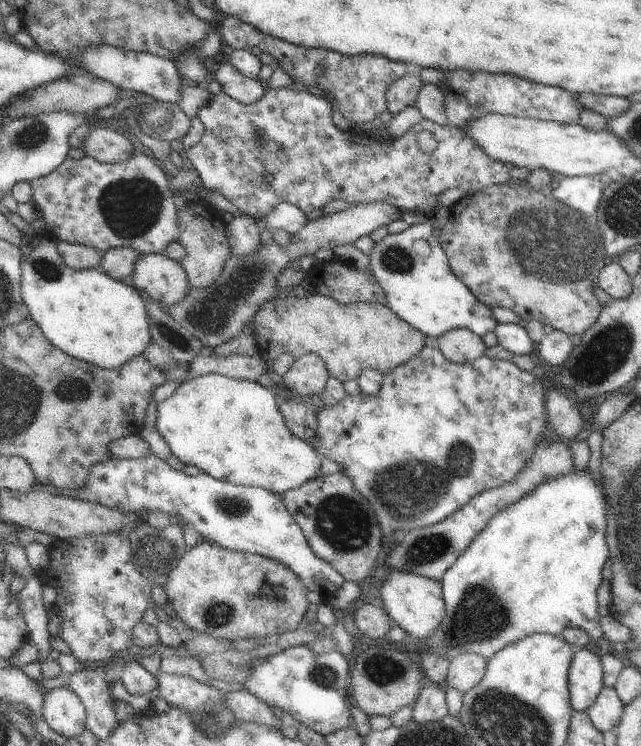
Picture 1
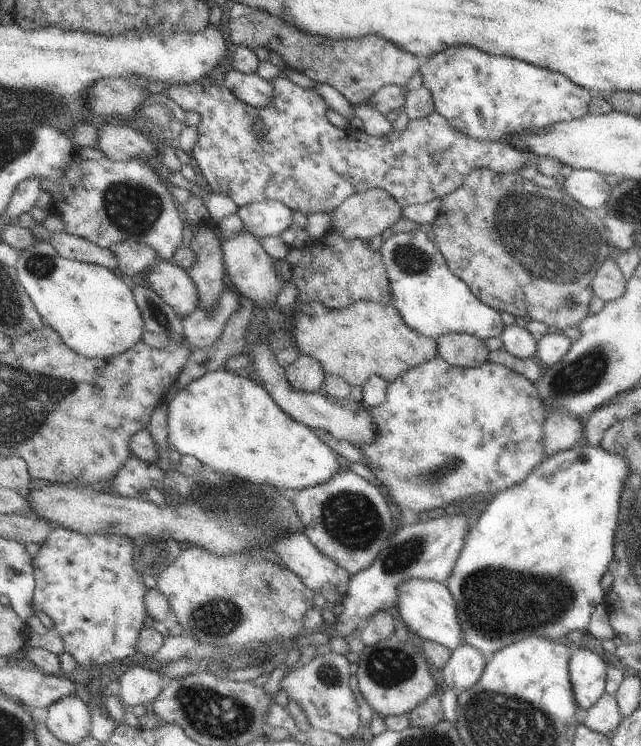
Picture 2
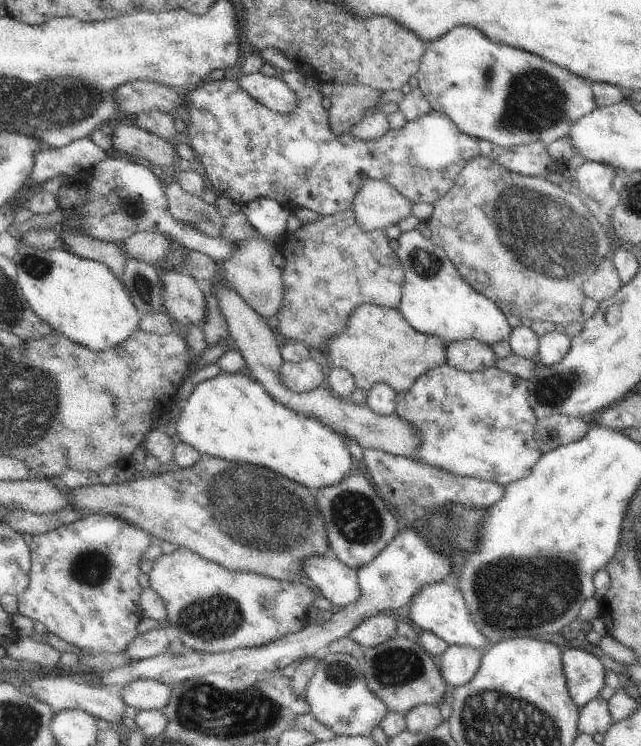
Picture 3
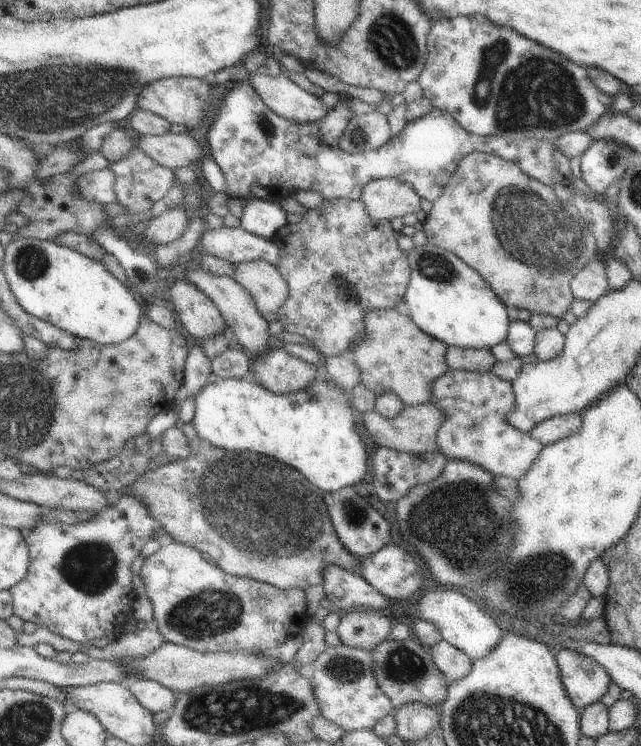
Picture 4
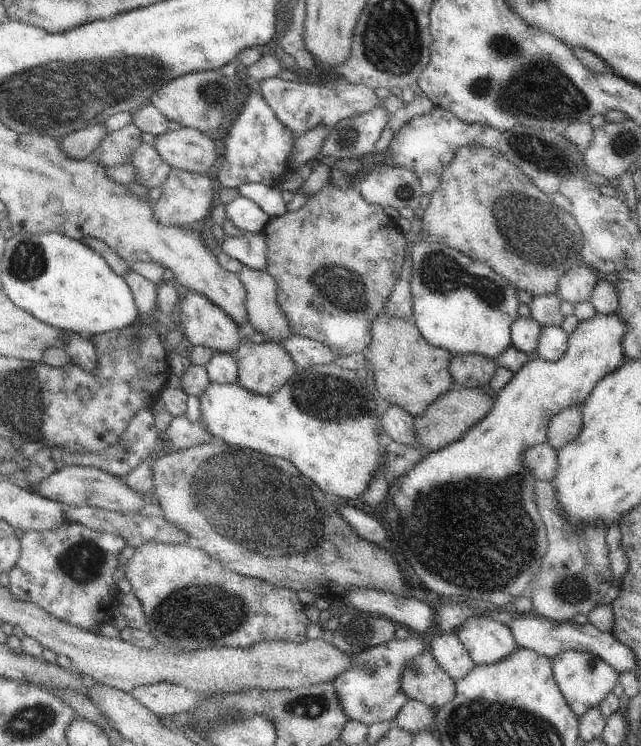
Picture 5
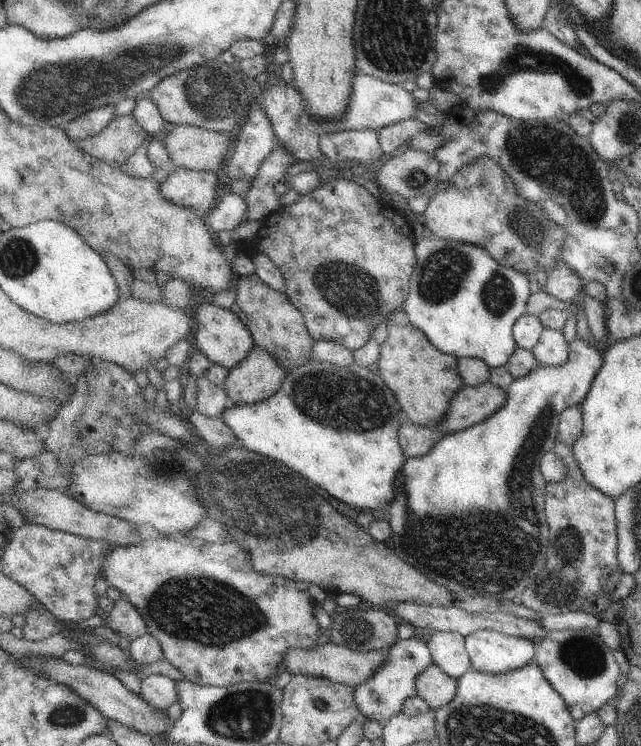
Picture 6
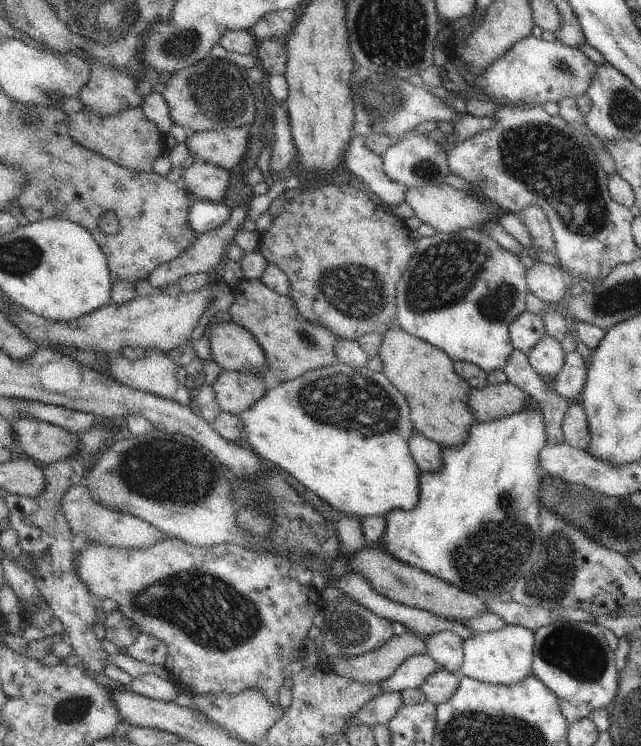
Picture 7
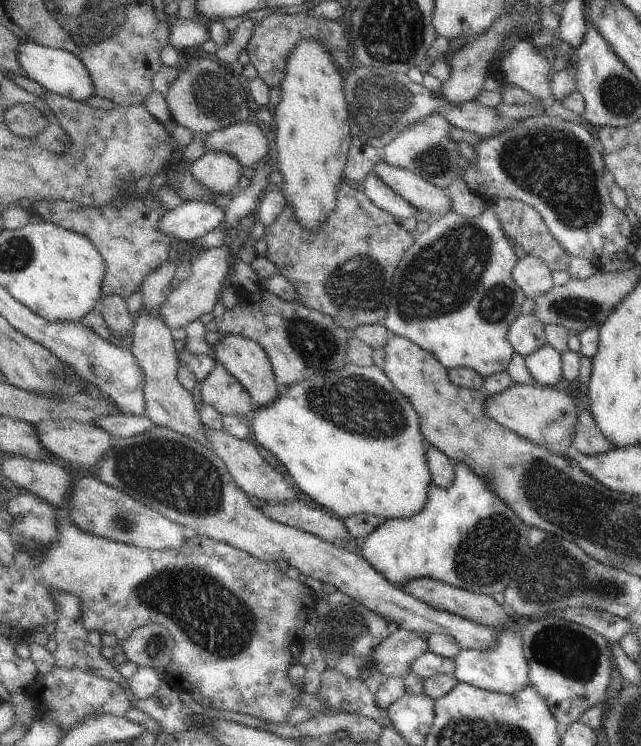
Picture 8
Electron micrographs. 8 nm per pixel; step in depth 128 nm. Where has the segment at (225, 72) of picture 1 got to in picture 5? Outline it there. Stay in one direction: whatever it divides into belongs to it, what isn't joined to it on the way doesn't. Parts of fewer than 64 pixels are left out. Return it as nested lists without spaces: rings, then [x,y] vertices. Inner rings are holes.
[[[340,76],[335,87],[321,85],[316,83],[316,80],[311,84],[269,77],[260,81],[260,92],[263,100],[272,108],[276,119],[287,127],[287,130],[295,133],[296,137],[302,137],[319,125],[333,128],[341,121],[357,118],[378,107],[384,108],[383,94],[374,92],[364,83],[348,83]]]

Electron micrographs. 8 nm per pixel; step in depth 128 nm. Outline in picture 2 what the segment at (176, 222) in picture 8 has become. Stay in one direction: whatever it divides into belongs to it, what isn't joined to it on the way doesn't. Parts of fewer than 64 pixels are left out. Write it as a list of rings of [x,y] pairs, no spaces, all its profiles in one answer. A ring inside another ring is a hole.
[[[265,198],[239,207],[238,216],[246,231],[257,239],[280,236],[294,223],[292,209],[280,201]]]

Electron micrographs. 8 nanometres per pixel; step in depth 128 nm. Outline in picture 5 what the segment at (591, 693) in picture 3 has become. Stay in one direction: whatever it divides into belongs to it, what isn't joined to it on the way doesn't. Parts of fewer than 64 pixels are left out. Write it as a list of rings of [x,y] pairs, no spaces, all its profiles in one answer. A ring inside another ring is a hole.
[[[569,649],[550,658],[553,680],[556,682],[562,697],[568,707],[580,719],[591,709],[599,705],[609,696],[619,683],[619,673],[589,651],[574,651]]]

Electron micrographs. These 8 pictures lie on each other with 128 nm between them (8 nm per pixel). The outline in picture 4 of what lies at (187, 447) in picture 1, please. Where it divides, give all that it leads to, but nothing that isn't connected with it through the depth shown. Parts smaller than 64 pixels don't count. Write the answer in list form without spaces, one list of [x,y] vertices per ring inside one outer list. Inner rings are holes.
[[[318,376],[307,388],[276,395],[260,384],[245,379],[213,378],[195,398],[194,427],[200,439],[217,448],[228,451],[251,451],[278,458],[279,462],[296,468],[313,486],[323,493],[336,492],[355,486],[366,476],[366,446],[354,426],[354,414],[350,410],[352,392],[342,392],[332,378]]]

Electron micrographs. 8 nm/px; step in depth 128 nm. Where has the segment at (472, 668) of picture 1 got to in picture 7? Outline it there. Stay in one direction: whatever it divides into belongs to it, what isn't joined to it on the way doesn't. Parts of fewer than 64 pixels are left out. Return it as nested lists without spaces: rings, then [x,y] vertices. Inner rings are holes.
[[[444,630],[426,638],[427,654],[442,669],[458,674],[463,664],[463,640],[450,630]]]

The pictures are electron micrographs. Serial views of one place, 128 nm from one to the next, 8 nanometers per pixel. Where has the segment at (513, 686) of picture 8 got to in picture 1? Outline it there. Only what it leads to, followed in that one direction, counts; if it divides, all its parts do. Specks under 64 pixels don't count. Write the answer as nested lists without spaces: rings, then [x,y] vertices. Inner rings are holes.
[[[390,572],[380,590],[384,608],[393,622],[403,628],[412,641],[426,640],[432,630],[442,624],[446,605],[442,598],[442,583],[416,572]]]

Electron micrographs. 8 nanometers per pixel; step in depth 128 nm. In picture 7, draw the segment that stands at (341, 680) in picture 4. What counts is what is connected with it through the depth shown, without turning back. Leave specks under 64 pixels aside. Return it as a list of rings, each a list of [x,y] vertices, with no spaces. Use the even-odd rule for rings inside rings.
[[[427,653],[415,655],[408,658],[391,678],[380,683],[382,689],[379,694],[390,691],[403,693],[407,689],[419,689],[426,678],[440,670],[443,670],[442,666]]]

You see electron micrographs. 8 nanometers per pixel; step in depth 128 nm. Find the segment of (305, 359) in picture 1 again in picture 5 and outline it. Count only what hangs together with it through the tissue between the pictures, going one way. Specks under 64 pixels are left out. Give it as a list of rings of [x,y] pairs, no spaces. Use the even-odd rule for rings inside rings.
[[[245,341],[236,356],[236,384],[256,395],[275,394],[299,370],[291,354],[278,342],[253,344]]]

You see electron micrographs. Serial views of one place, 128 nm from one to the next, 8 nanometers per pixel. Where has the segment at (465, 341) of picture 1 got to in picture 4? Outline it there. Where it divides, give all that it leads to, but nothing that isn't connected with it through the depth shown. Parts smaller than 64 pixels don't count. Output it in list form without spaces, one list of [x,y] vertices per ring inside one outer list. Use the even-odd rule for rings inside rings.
[[[449,346],[446,353],[447,368],[452,371],[466,371],[484,374],[497,363],[491,350]]]

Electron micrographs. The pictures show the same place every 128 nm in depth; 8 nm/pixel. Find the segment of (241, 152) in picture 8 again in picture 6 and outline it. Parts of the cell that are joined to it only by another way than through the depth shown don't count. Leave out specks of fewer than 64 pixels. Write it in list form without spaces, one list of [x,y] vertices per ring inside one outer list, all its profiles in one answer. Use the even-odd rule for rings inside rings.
[[[178,125],[166,138],[162,135],[162,140],[174,168],[216,172],[224,165],[230,137],[233,138],[226,133]]]

